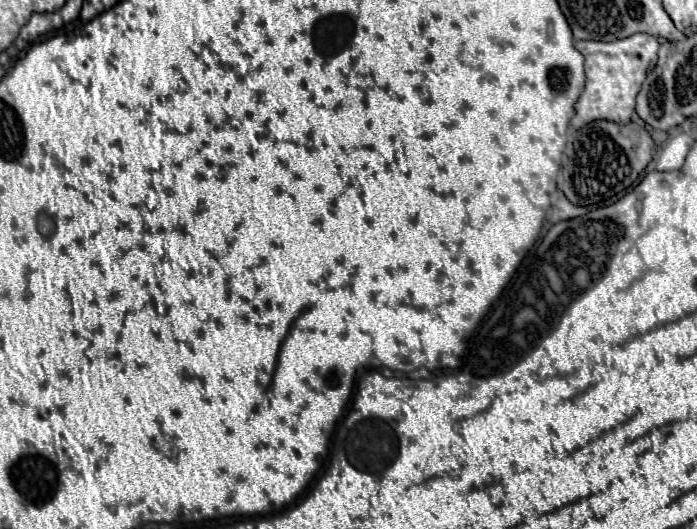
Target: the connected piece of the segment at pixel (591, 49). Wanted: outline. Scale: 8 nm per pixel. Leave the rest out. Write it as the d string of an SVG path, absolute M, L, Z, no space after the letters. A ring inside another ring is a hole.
M633 34L615 42L575 42L575 48L585 56L585 88L575 102L575 116L571 118L573 128L599 118L629 122L635 110L635 96L647 76L655 66L659 40L651 34Z

